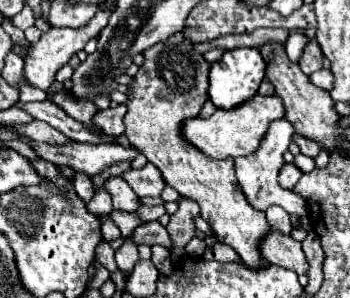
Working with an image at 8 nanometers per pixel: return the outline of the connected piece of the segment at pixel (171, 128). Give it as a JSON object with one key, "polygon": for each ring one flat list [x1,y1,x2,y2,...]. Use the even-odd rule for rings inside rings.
{"polygon":[[180,34,170,36,164,44,156,44,144,52,146,62,140,66,136,80,128,92,128,112,124,116,126,136,130,144,140,150,148,162,152,162,164,176,164,182,172,186,180,196,196,200,200,204,202,218,210,224,214,236,232,246,244,264,252,270,266,266,260,254,260,244,272,226,266,214,254,208,242,192,236,180,234,160,208,160,202,152,196,152,192,144,180,138,180,120,198,116,202,104,208,100,208,70,210,64,202,54,192,50,192,42]]}

